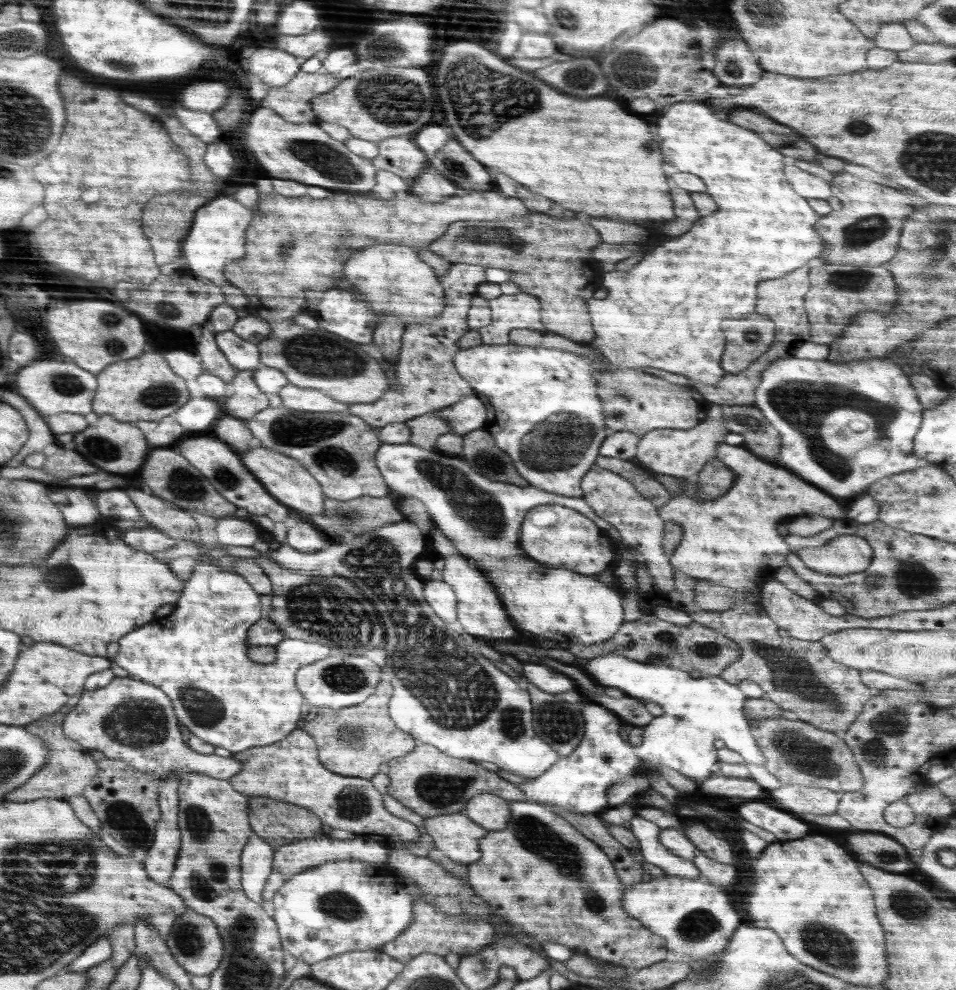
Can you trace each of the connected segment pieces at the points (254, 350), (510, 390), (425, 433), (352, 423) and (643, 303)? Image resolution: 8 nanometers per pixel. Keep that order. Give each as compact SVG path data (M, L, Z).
M230 330L216 334L216 345L226 354L228 363L238 371L255 370L261 366L257 345Z
M506 344L462 349L456 354L455 367L488 410L488 420L482 428L492 435L496 446L510 456L517 473L533 487L546 492L570 498L582 497L582 477L596 463L600 447L608 435L601 398L596 397L600 363L562 350Z
M439 408L405 420L411 430L409 442L428 451L435 450L437 438L451 432L451 426L439 416Z
M284 405L268 407L245 421L260 447L269 448L296 460L323 487L323 495L336 500L352 500L364 495L383 497L393 491L386 484L376 465L376 452L382 444L374 428L362 418L348 412L293 411Z
M678 102L668 106L658 120L658 136L662 138L660 150L664 152L664 160L674 164L680 172L700 176L720 212L716 212L716 216L700 218L686 234L664 242L664 246L656 246L628 272L602 274L601 287L606 288L608 295L604 299L592 300L591 297L586 302L596 332L596 340L589 342L588 347L604 356L611 368L651 366L682 374L690 381L717 384L724 376L724 370L720 368L720 356L724 352L722 320L746 318L754 312L758 282L780 278L806 264L808 268L816 268L828 263L823 260L823 250L820 250L823 240L815 231L820 216L786 182L784 156L778 150L760 140L756 132L716 118L704 104Z

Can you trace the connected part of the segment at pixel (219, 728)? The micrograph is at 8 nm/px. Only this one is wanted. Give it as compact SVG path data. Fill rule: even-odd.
M199 562L194 567L191 577L186 581L184 590L181 592L180 598L175 603L172 614L164 617L158 617L153 624L143 624L142 627L135 628L128 635L124 635L120 639L120 648L118 655L113 658L114 664L124 668L130 676L135 679L143 680L148 684L156 685L161 688L166 696L172 701L173 711L176 713L180 724L184 725L191 734L195 734L200 740L213 744L215 747L220 746L226 748L231 753L242 752L252 747L263 747L274 744L282 738L286 738L292 730L296 730L300 714L302 714L302 704L306 702L305 698L296 688L295 674L301 666L312 664L317 660L328 658L335 652L329 646L316 642L304 642L296 638L284 638L276 647L276 658L271 663L262 663L256 660L250 660L247 655L247 650L252 647L247 644L248 629L261 617L261 603L259 602L260 595L250 586L250 583L238 573L228 570L219 569L211 564L211 562Z

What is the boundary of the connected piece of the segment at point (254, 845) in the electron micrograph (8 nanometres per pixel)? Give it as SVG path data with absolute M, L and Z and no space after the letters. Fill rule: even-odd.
M253 833L241 852L241 887L245 895L263 904L263 888L272 872L275 850Z

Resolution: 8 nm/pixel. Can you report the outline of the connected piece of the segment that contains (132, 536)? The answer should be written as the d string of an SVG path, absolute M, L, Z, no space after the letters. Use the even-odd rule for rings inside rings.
M152 526L143 529L119 531L120 537L122 537L128 545L140 552L166 552L166 550L172 548L177 541L177 539L164 534L161 530Z

